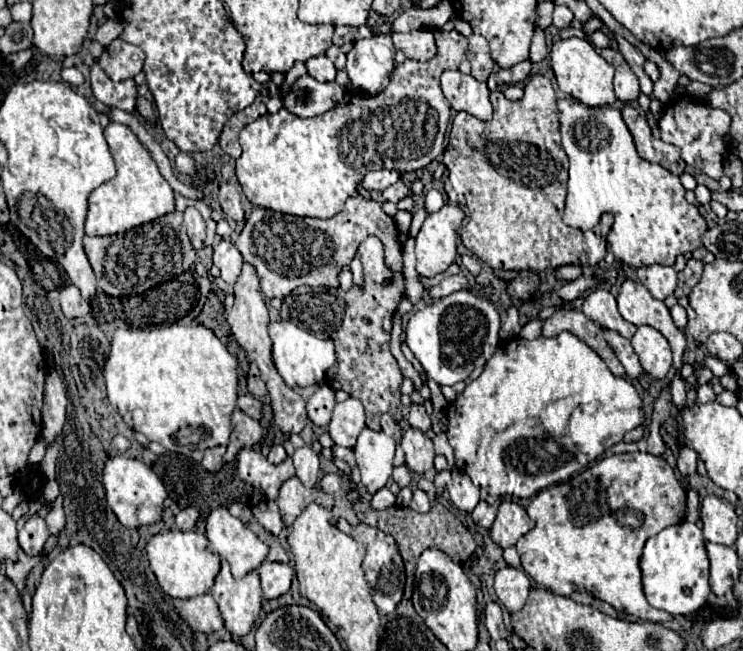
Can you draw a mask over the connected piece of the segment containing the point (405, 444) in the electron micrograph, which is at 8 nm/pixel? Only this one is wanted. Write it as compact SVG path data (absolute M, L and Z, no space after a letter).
M408 429L402 437L402 449L406 453L406 465L410 471L422 475L430 467L434 467L434 445L426 437L426 433L418 429Z

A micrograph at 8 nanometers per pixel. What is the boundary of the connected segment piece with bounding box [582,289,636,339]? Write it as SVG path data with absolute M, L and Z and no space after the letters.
M606 289L592 291L584 299L582 313L586 317L590 317L592 321L596 321L600 327L614 329L626 339L630 339L634 335L634 331L636 331L636 325L632 325L626 319L622 319L622 315L620 315L620 311L616 307L616 297Z

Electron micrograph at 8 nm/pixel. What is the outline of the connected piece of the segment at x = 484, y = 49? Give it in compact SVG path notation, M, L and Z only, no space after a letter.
M472 33L468 37L468 61L472 65L472 77L478 81L486 81L494 69L494 61L490 57L488 41L482 35Z

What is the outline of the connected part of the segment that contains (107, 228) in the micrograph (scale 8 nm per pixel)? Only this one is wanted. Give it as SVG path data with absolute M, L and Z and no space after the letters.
M110 123L104 129L104 137L110 145L110 151L116 161L116 177L96 187L88 197L88 215L84 231L86 235L116 235L158 219L166 213L174 211L174 191L168 181L160 175L156 163L148 149L138 141L138 137L130 131L130 127L120 123Z

